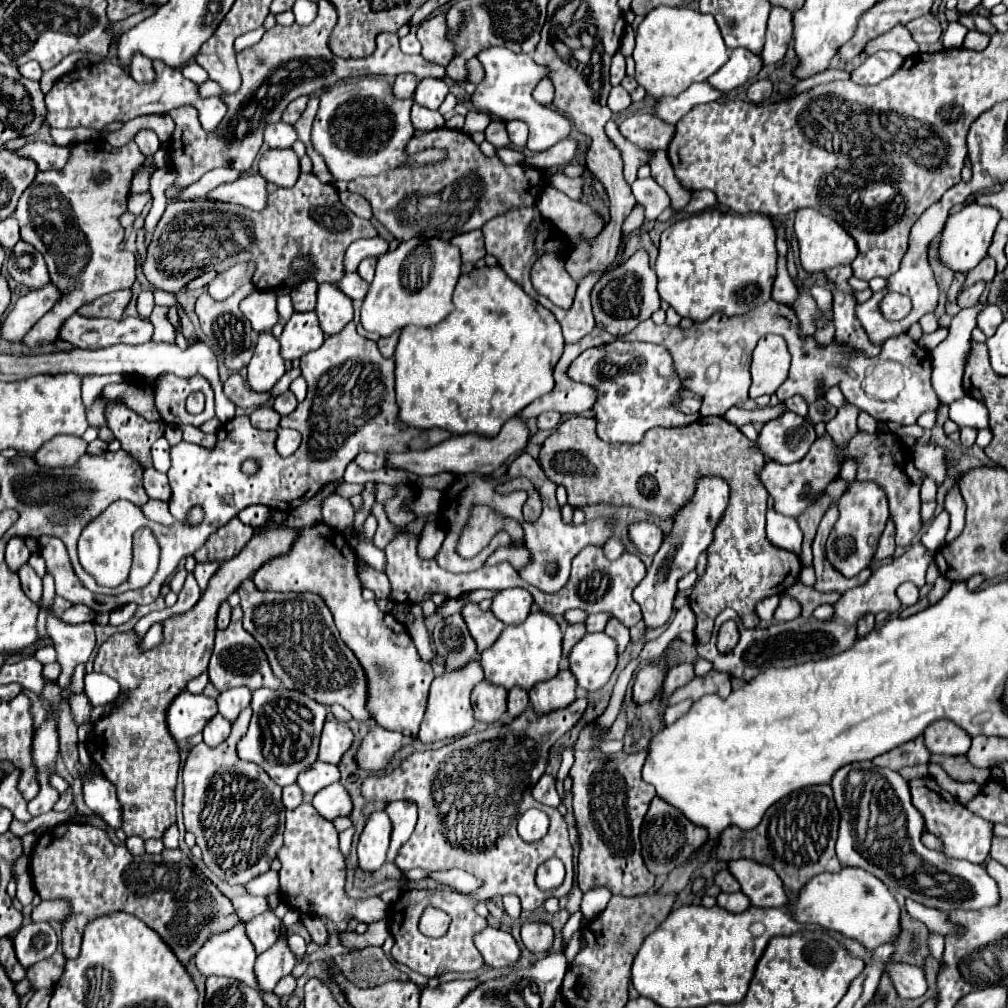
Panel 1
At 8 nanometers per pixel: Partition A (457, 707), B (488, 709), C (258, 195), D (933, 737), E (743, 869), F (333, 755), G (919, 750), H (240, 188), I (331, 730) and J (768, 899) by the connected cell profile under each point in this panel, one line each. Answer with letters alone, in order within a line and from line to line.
A
B
C H
D
E J
F I
G

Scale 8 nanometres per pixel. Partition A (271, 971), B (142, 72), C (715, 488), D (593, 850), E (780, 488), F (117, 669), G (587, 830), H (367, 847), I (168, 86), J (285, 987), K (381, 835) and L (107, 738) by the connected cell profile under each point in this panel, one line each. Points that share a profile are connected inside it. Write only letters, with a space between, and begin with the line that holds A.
A
B
C
D G
E
F L
H K
I
J

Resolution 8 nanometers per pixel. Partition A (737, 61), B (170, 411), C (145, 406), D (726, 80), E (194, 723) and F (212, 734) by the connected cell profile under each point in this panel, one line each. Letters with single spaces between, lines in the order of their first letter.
A D
B
C
E
F

